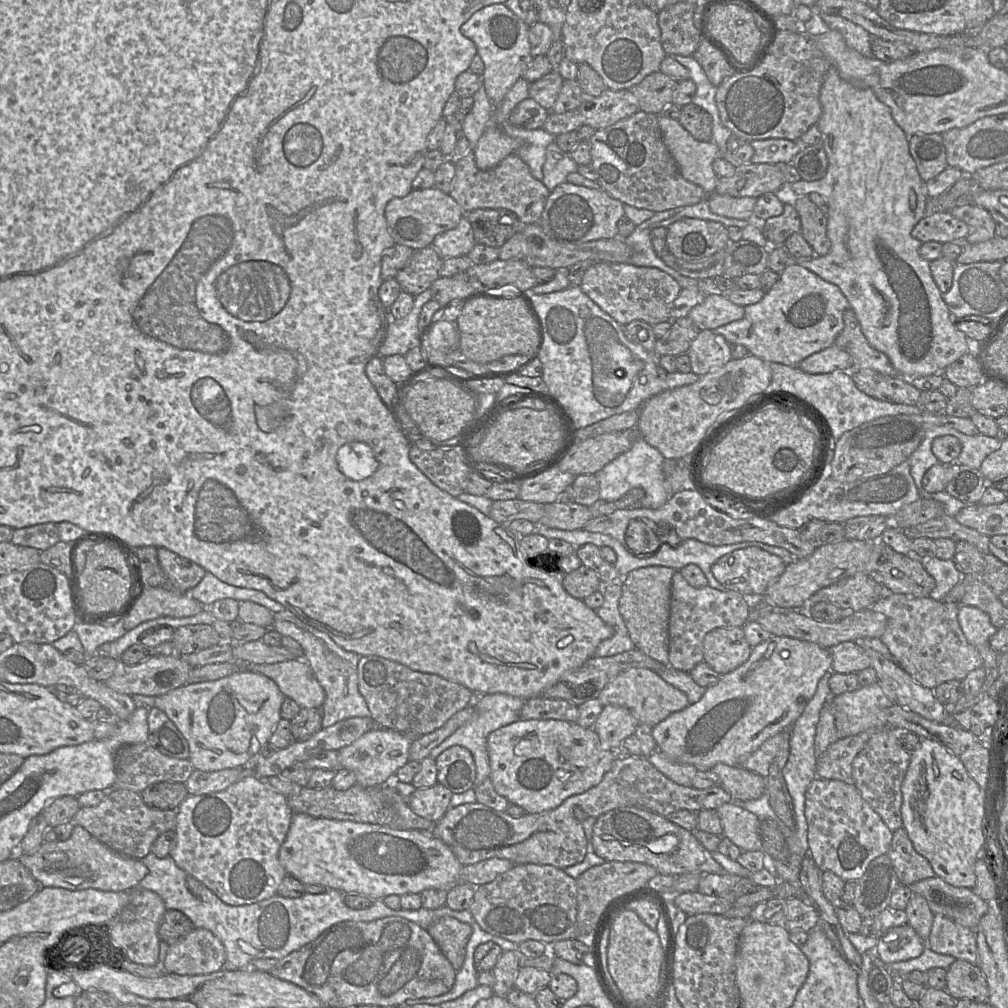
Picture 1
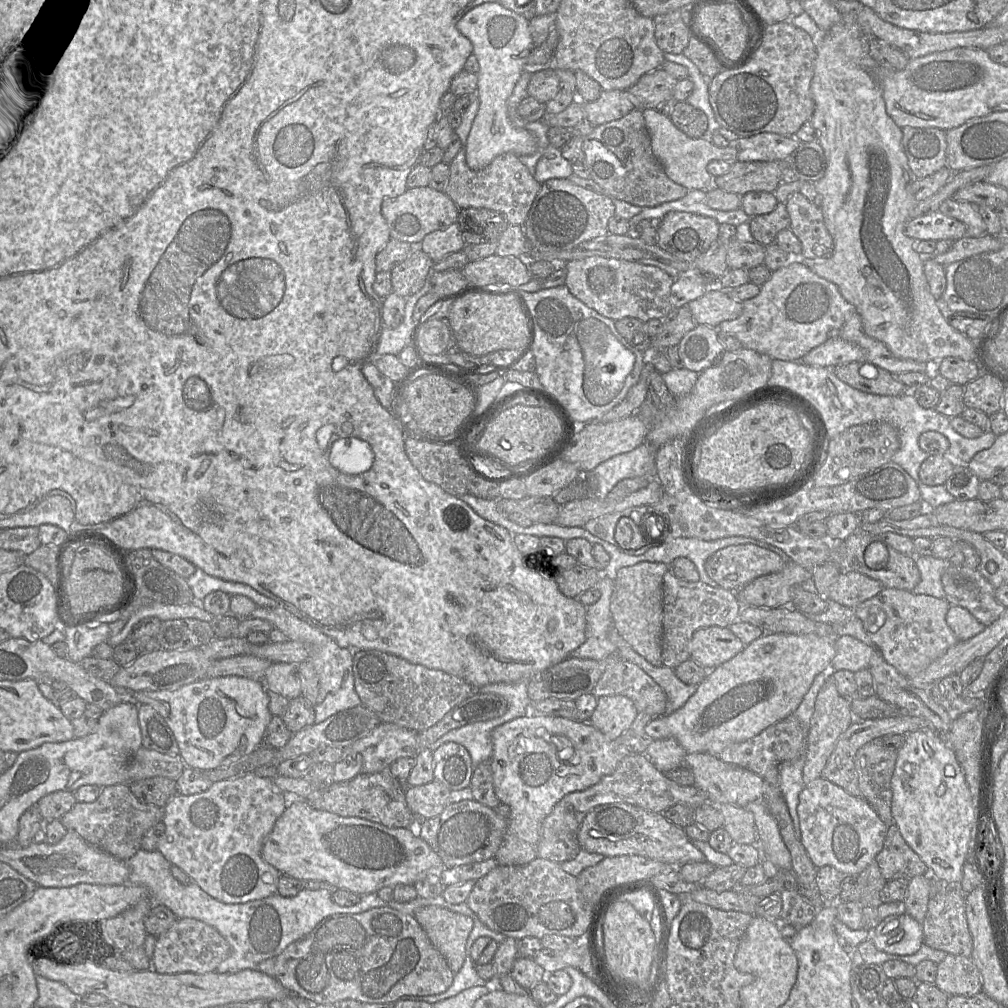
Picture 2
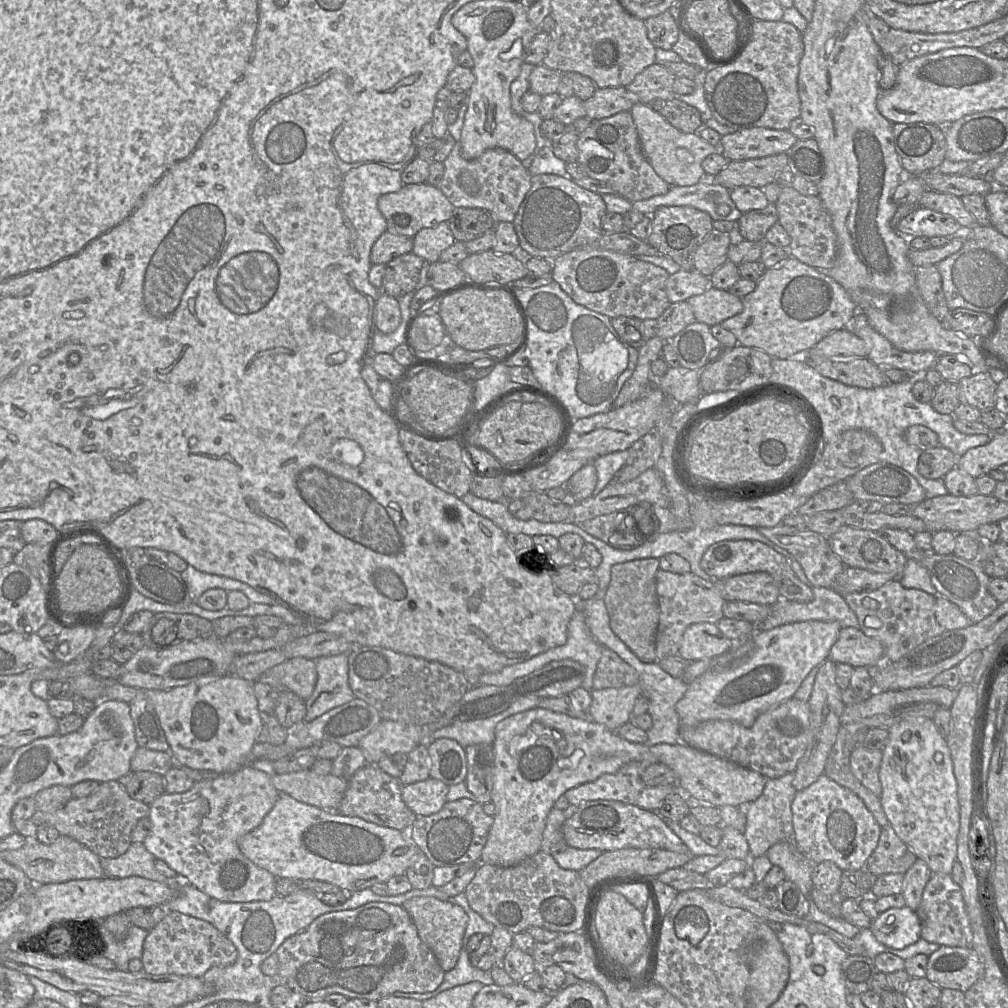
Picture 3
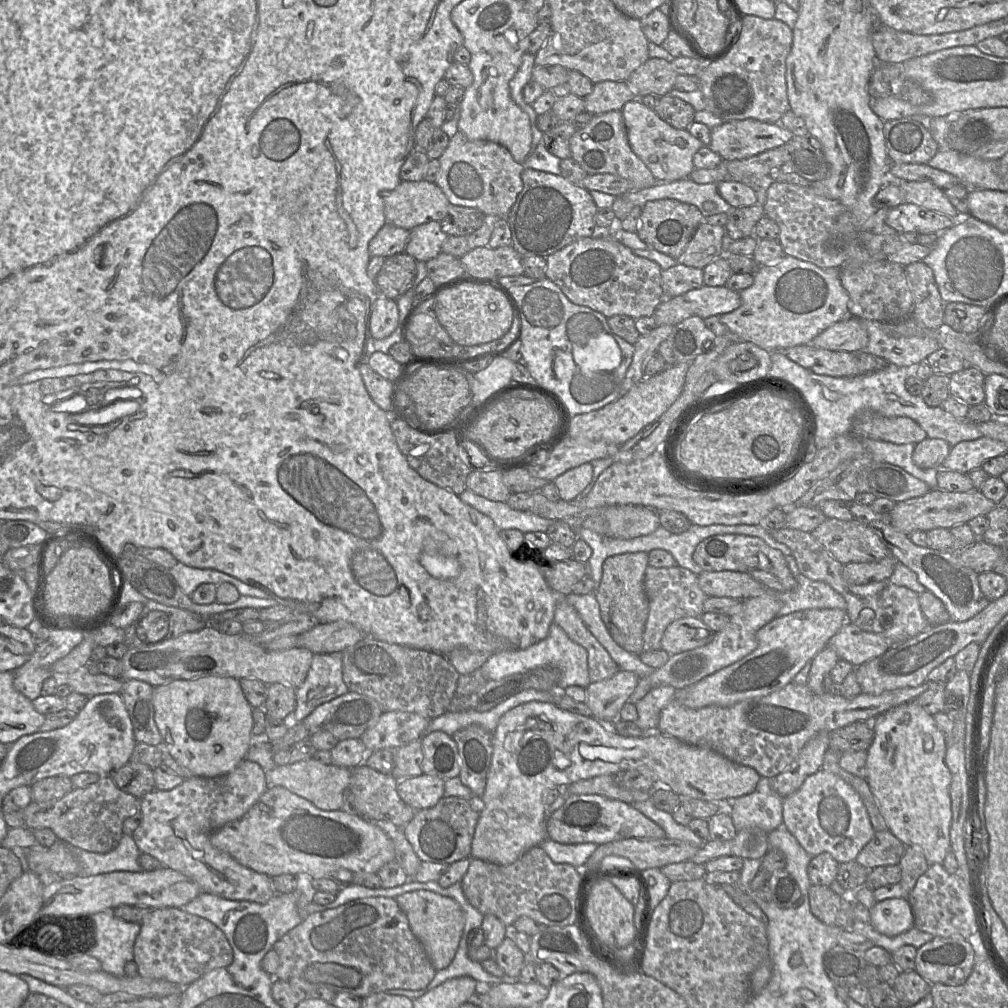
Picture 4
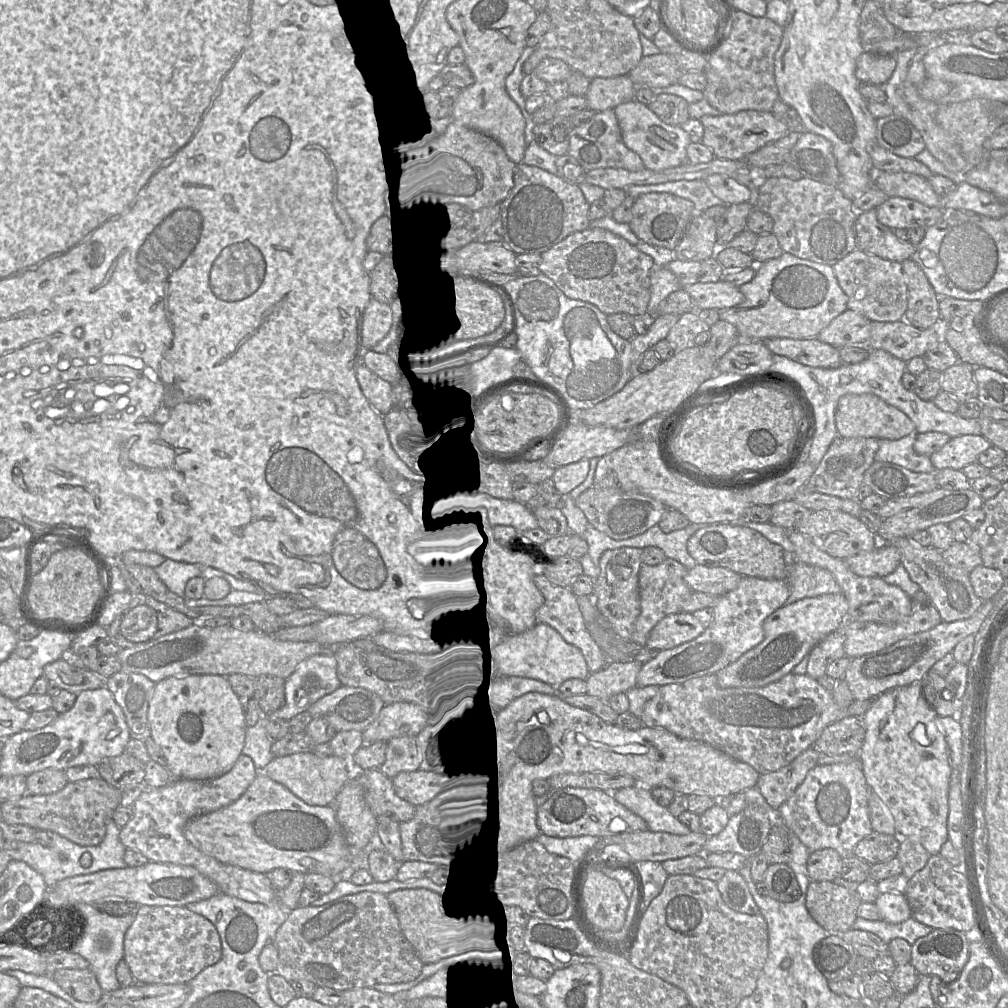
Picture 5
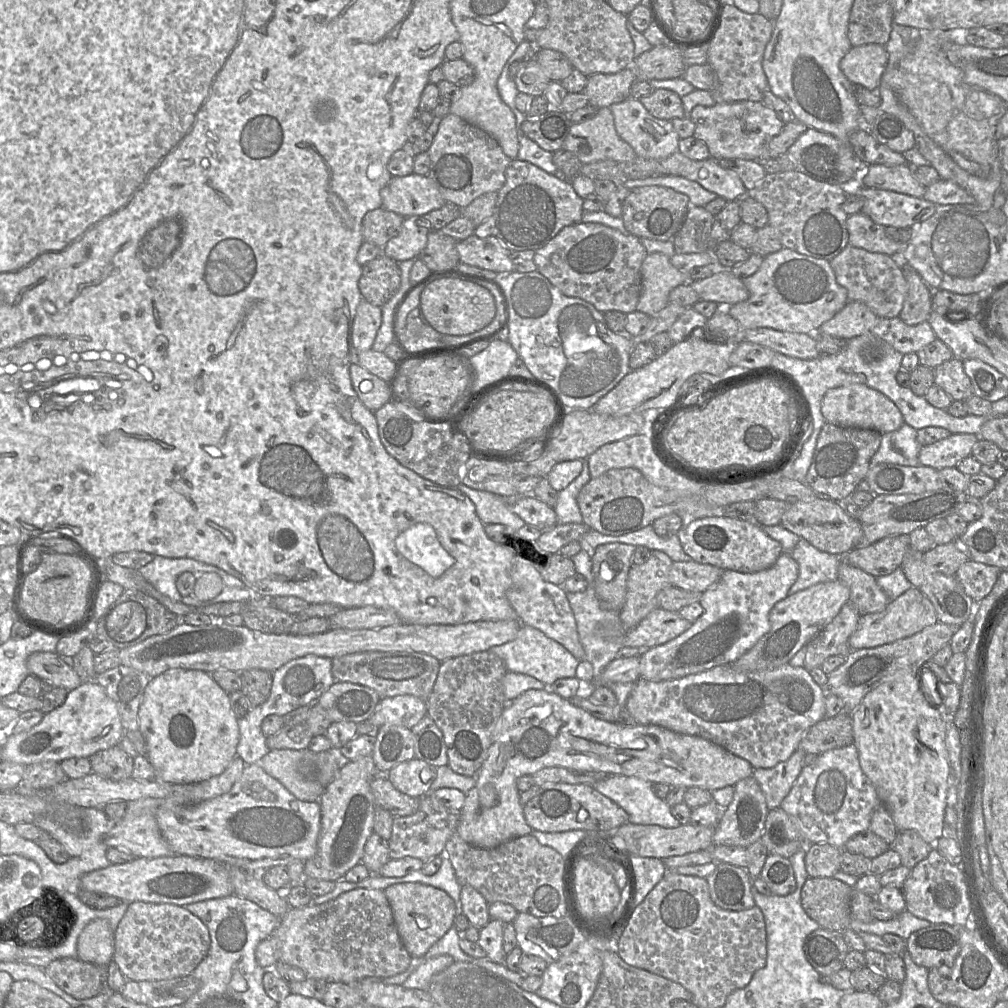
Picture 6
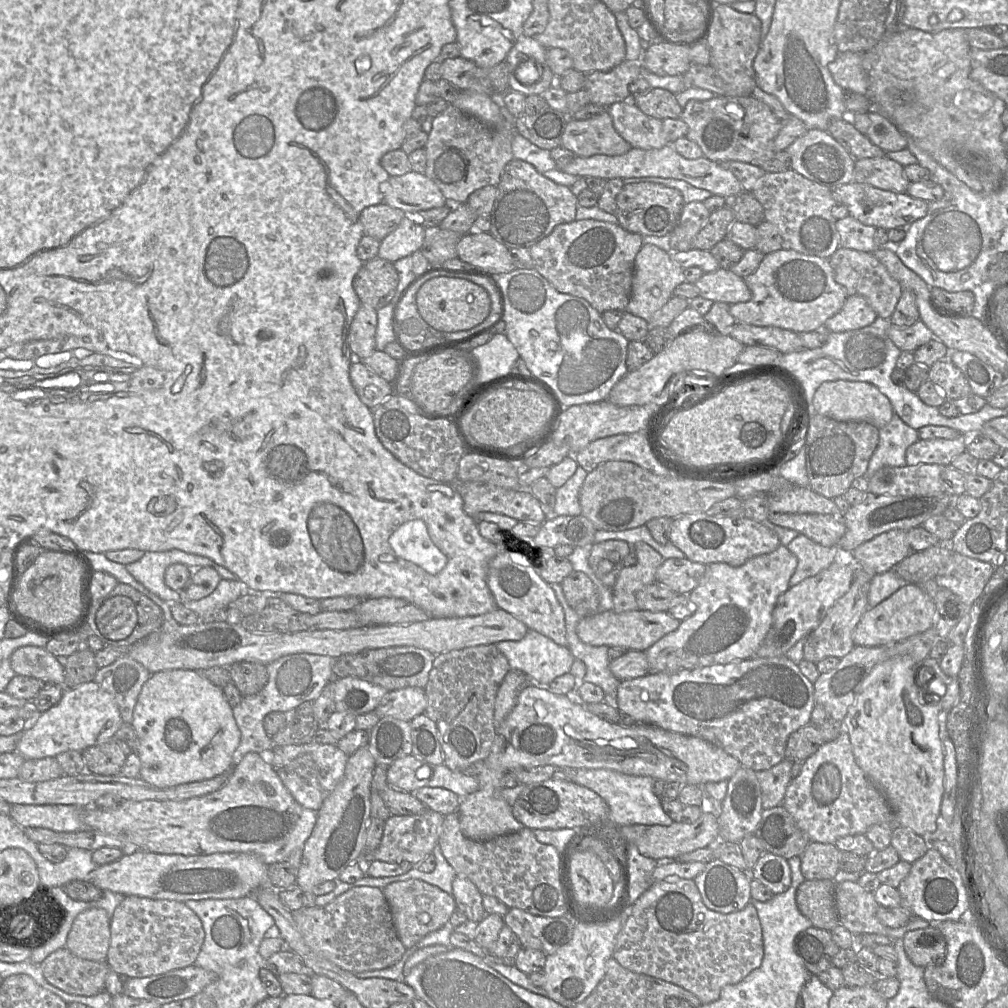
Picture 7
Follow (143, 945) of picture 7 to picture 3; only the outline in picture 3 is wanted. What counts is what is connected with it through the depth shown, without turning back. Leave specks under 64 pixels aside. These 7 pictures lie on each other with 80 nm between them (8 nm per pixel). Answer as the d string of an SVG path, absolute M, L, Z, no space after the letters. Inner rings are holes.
M168 911L167 915L148 932L141 957L143 971L149 974L188 977L202 977L210 968L231 965L236 959L237 950L233 943L212 924L176 911Z

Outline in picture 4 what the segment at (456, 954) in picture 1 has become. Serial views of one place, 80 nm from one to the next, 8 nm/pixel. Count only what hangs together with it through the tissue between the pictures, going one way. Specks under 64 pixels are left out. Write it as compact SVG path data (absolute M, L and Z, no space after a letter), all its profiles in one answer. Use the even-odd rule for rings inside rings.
M428 890L406 892L395 898L406 915L411 931L421 942L429 959L438 971L453 961L465 924L464 911L453 899Z

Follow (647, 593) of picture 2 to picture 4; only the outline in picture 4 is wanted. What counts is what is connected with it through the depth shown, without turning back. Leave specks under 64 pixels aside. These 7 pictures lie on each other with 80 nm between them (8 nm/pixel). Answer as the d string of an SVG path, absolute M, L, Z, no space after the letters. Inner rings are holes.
M623 553L609 556L603 562L603 573L594 593L601 618L613 639L626 651L639 656L644 651L643 634L648 617L649 602L644 591L644 575L648 553Z

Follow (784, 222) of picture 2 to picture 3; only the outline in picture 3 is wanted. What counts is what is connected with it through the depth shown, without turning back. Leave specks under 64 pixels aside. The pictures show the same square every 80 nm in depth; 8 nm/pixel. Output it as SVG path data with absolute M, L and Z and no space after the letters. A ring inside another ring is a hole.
M770 203L763 209L743 213L737 221L737 227L744 239L752 242L765 241L767 231L778 222L775 203Z

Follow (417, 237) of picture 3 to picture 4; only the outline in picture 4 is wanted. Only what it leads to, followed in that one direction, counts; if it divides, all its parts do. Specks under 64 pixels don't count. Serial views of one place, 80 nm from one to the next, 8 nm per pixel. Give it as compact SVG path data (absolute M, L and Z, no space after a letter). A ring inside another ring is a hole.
M439 221L420 224L410 230L410 239L404 252L416 261L427 262L442 251L442 245L448 236L441 229Z

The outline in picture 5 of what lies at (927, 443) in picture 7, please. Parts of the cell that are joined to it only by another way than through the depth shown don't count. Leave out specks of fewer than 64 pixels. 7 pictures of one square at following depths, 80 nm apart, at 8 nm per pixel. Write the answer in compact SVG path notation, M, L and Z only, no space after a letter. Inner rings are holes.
M982 435L952 437L929 458L936 470L945 468L962 470L966 465L976 462L978 455L991 445Z

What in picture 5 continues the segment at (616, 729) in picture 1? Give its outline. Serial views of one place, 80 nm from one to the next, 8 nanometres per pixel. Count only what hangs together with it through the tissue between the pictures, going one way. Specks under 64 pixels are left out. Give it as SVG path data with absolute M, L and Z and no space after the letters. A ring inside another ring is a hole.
M637 661L608 662L600 671L589 674L585 681L586 694L606 701L615 694L626 693L637 686L642 664Z

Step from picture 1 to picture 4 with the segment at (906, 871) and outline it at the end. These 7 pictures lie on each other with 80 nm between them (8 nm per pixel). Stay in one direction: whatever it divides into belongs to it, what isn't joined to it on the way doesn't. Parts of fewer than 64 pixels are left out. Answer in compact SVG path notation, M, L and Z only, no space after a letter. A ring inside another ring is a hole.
M890 830L877 831L859 852L856 860L869 869L900 864L906 847Z

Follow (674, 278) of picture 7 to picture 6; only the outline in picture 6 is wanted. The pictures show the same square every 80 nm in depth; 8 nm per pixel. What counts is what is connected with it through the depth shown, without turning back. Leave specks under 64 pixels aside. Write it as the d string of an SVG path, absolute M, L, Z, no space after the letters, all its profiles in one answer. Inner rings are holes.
M649 253L641 267L641 294L637 311L653 316L669 303L669 294L677 286L688 283L688 276L675 268L662 253Z

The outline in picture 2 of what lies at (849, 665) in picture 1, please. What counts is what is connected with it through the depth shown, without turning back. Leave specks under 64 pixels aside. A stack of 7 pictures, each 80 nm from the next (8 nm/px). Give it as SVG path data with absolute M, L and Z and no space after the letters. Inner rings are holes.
M843 634L836 638L835 656L831 661L832 671L849 670L857 672L869 669L872 657L877 653L872 645L867 645L851 635Z

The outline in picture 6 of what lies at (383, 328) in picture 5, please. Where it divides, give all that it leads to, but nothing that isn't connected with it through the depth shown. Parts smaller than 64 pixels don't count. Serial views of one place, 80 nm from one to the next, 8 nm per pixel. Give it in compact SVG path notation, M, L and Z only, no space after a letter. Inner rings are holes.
M362 299L352 326L352 344L356 352L372 349L381 323L381 307Z

